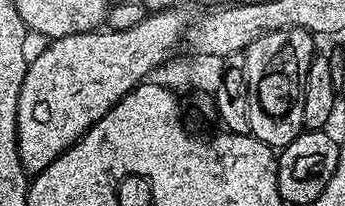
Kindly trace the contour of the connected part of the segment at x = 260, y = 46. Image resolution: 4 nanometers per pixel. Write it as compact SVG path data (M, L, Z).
M285 28L256 38L245 50L249 135L275 150L286 148L304 130L302 103L306 75L316 55L314 40L302 28Z

